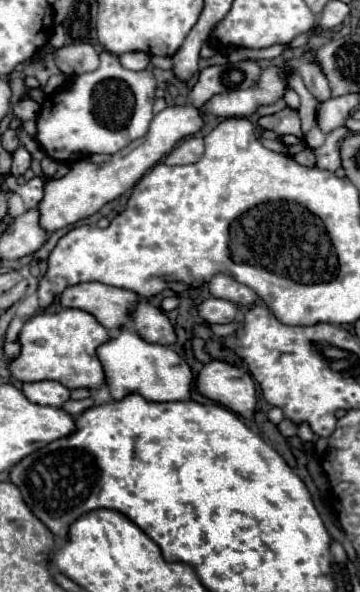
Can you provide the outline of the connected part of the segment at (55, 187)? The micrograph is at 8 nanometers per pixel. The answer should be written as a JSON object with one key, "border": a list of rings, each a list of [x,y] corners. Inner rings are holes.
{"border":[[[180,105],[180,107],[166,107],[164,111],[160,111],[152,123],[150,129],[144,137],[132,141],[126,149],[118,151],[116,155],[112,155],[112,159],[108,163],[100,163],[94,165],[86,159],[76,161],[72,165],[72,169],[60,177],[48,177],[42,171],[41,161],[46,156],[46,153],[41,145],[38,145],[26,131],[24,127],[18,127],[18,137],[20,143],[26,147],[26,151],[32,155],[32,171],[36,173],[36,177],[44,179],[44,197],[38,203],[38,213],[40,213],[40,225],[44,231],[56,231],[62,227],[68,227],[80,219],[86,219],[90,215],[94,215],[96,211],[100,211],[106,203],[114,201],[116,197],[120,197],[122,193],[126,193],[128,189],[132,189],[164,155],[168,155],[174,145],[200,131],[204,125],[204,117],[200,117],[200,109],[192,107],[192,105]]]}

